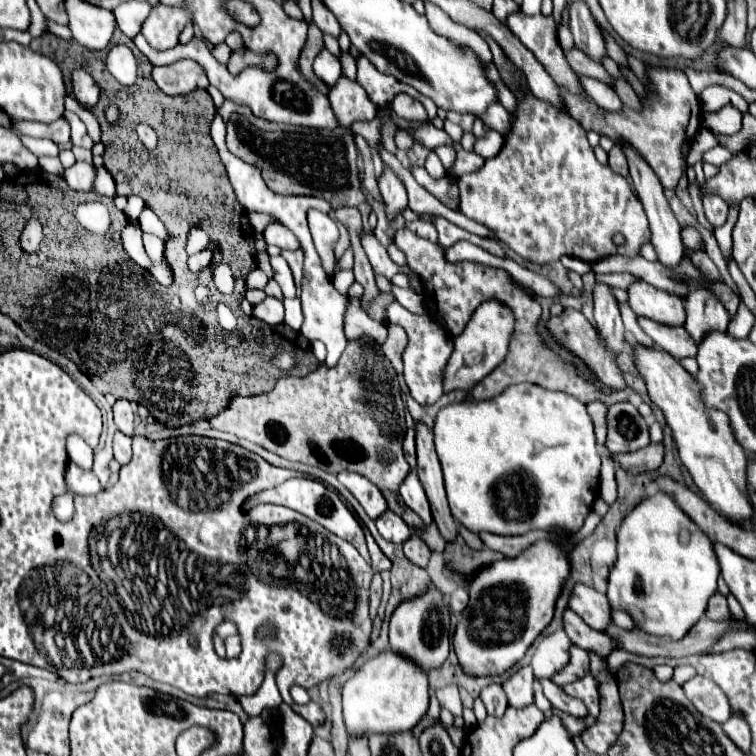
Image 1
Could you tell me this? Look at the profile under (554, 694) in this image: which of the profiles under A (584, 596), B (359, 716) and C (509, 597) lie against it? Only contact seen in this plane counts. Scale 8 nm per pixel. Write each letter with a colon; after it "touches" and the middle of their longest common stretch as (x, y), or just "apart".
A: apart
B: apart
C: apart

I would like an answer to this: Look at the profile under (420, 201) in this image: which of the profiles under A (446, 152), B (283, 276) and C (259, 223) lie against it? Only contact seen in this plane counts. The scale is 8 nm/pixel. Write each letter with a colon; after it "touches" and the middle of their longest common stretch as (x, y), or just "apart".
A: apart
B: apart
C: apart

